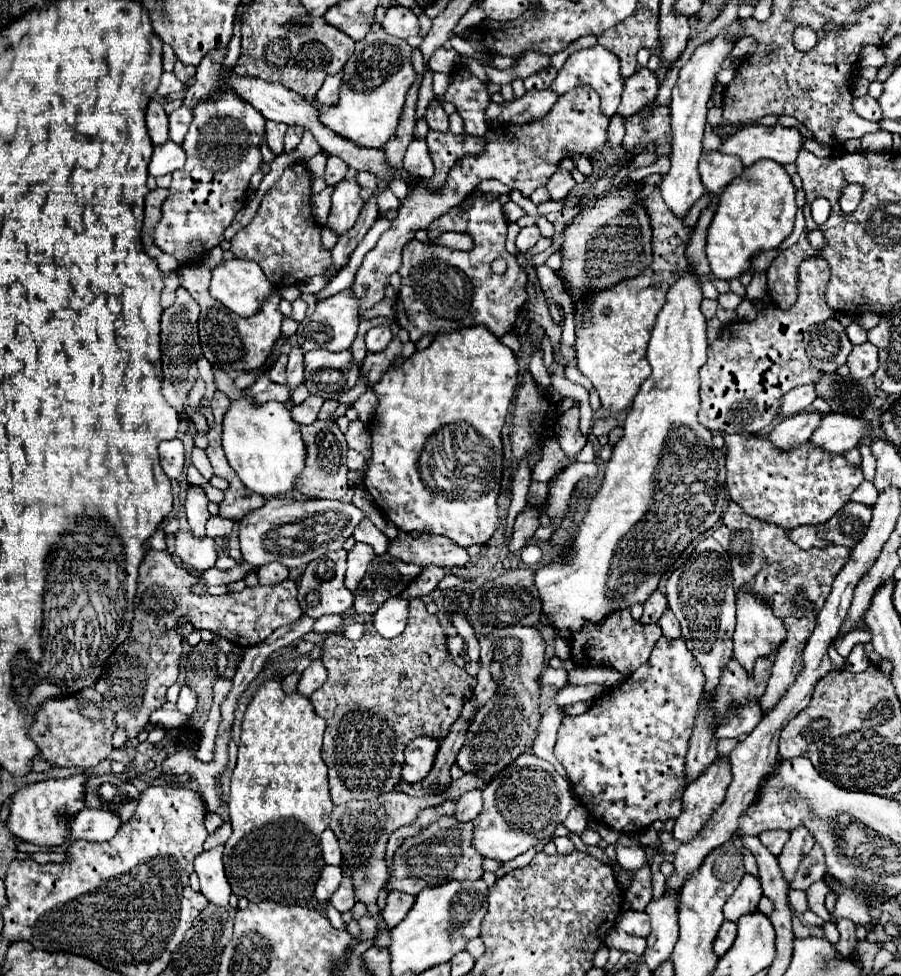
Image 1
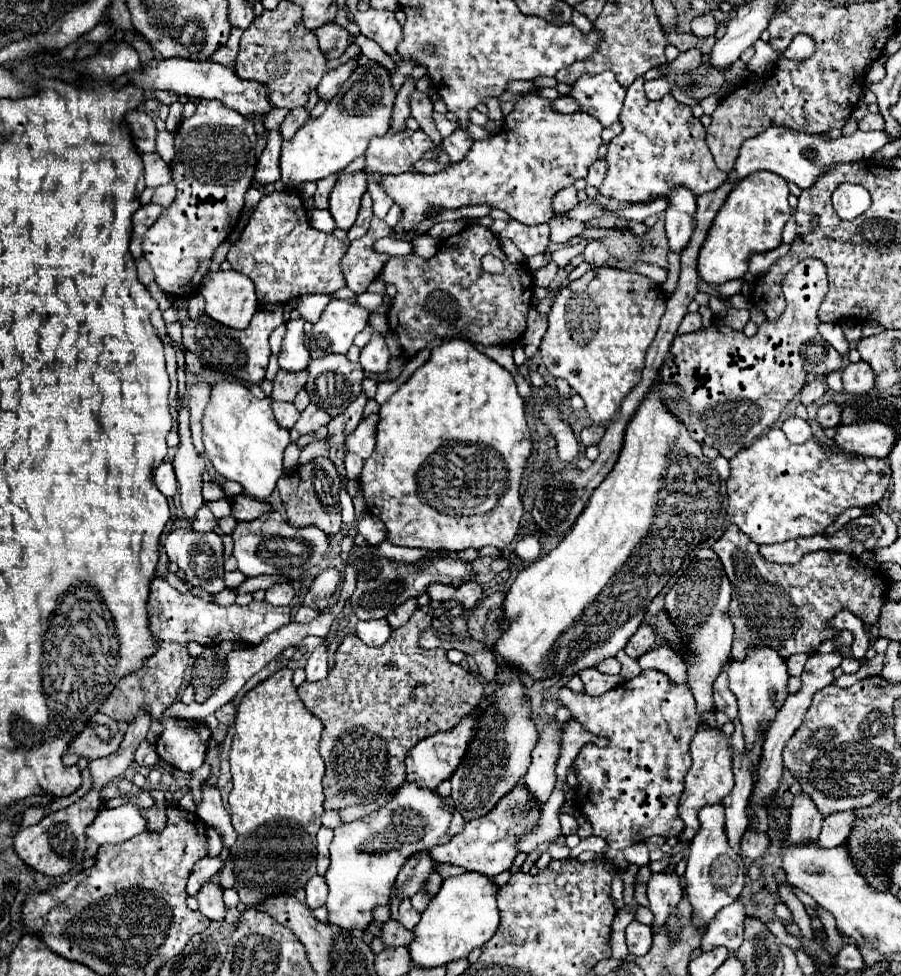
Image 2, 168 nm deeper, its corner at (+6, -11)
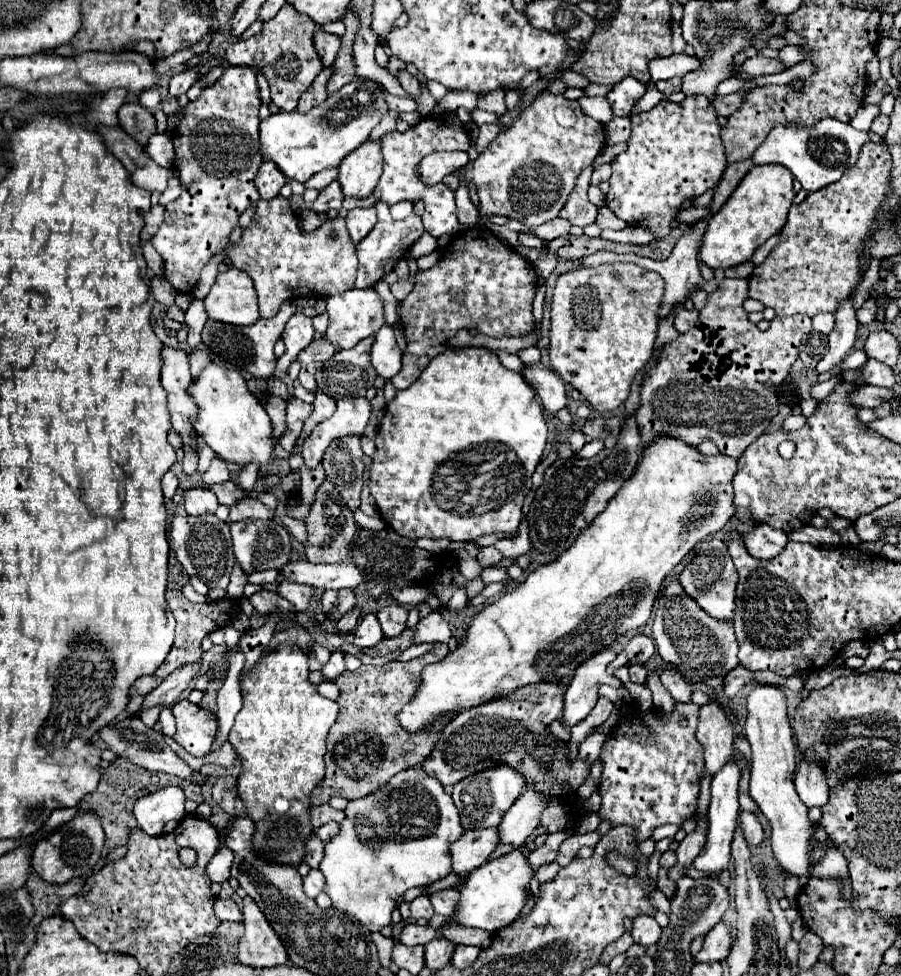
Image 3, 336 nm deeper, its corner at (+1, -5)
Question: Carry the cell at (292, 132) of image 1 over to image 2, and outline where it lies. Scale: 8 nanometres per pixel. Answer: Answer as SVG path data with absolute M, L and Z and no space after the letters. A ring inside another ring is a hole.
M293 108L287 116L285 116L285 120L283 120L283 124L281 124L281 136L285 138L285 140L289 140L289 136L293 136L295 132L297 132L297 128L301 128L301 124L305 124L305 120L309 120L309 110L307 108Z

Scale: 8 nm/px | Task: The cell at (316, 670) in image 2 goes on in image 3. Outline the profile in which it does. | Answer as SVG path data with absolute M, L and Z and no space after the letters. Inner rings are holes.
M356 606L356 608L352 608L350 612L346 612L346 614L336 622L336 630L338 630L338 634L352 632L352 630L356 628L358 620L360 620L360 614L362 614L362 610L360 610L358 606Z

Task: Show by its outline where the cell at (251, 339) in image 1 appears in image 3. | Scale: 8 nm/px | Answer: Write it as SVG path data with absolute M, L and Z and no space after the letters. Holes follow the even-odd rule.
M288 300L286 304L280 306L280 310L278 310L278 314L274 318L258 320L250 328L248 326L244 328L244 326L232 326L232 324L208 320L204 330L202 330L202 344L206 346L212 362L222 364L222 366L226 366L230 370L244 372L244 374L254 376L254 378L270 378L274 374L274 368L276 368L274 344L282 336L284 324L288 322L288 318L294 312L296 312L296 304L292 300Z

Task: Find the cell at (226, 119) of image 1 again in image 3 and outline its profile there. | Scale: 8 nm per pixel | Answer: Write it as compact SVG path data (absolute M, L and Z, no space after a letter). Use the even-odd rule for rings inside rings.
M228 66L228 68L224 68L224 74L216 80L214 86L206 88L198 100L188 102L186 114L184 114L182 122L178 124L178 128L176 128L174 134L172 134L172 142L174 142L174 148L176 148L174 166L176 166L176 170L178 170L178 174L180 174L182 194L178 196L178 200L174 200L172 204L166 206L164 222L160 224L158 232L152 236L150 242L154 244L154 248L158 250L158 254L160 254L162 260L164 260L164 278L166 278L166 280L172 284L172 288L178 290L178 292L190 292L190 290L194 290L194 286L198 284L198 278L200 278L202 268L210 262L210 258L212 258L218 250L224 250L224 248L226 248L228 236L230 236L232 228L238 226L238 216L240 216L250 204L256 204L256 202L258 202L258 190L254 190L254 182L252 182L252 180L254 180L254 176L256 176L256 172L258 172L258 168L260 168L260 164L262 164L262 158L258 158L258 124L260 124L260 120L258 120L258 108L260 108L260 104L262 104L262 102L260 102L260 96L258 96L256 72L254 72L252 68L246 68L246 66Z

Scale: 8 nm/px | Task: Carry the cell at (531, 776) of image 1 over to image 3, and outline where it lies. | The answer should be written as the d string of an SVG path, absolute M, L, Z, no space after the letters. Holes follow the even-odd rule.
M498 828L466 830L464 836L450 848L452 872L466 876L474 868L488 862L496 846L498 846Z

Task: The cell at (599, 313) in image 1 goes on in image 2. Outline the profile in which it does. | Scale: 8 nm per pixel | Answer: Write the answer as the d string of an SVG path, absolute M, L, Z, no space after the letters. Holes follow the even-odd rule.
M591 268L557 292L547 318L549 328L539 346L543 364L585 400L585 410L595 424L605 424L617 414L623 396L641 380L645 352L663 314L665 298L647 276Z

